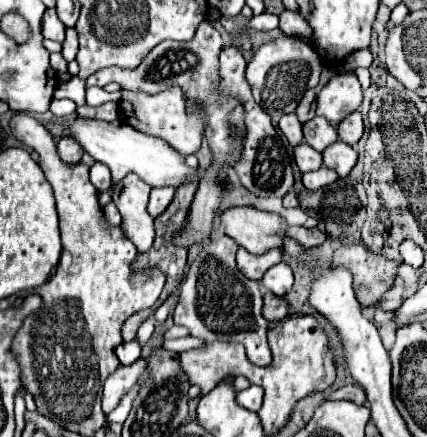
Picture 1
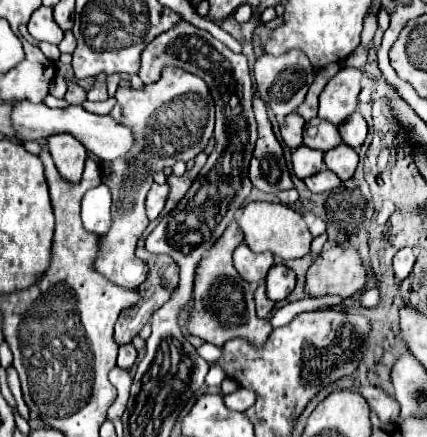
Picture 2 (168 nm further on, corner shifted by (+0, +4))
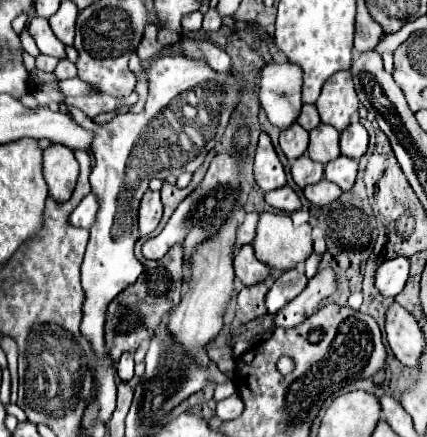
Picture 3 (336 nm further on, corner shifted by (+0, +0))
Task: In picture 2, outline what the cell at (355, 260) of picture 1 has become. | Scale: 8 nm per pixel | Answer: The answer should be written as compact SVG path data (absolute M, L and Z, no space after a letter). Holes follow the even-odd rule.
M333 246L323 250L307 270L305 294L307 296L353 296L365 290L367 272L361 264L357 250Z

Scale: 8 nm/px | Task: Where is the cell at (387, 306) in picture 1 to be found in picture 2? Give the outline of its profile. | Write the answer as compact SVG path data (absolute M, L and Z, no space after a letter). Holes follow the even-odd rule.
M323 296L320 298L305 298L295 302L289 302L276 310L270 319L273 328L288 324L297 314L305 311L315 311L323 306L334 306L343 302L339 296Z

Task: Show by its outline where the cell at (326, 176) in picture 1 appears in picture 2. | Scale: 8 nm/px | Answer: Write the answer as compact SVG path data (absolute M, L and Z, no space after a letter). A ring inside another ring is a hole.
M323 168L321 172L305 178L305 184L307 188L313 192L313 194L321 194L321 192L327 192L327 190L333 190L341 184L341 180L337 178L337 174L333 174L331 170Z

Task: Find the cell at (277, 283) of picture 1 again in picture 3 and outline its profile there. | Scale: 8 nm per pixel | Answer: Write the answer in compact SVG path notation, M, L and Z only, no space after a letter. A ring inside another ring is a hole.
M285 270L275 282L273 286L269 288L267 296L265 296L265 304L267 304L267 310L271 314L277 314L287 302L291 302L307 284L307 278L303 272L299 270Z

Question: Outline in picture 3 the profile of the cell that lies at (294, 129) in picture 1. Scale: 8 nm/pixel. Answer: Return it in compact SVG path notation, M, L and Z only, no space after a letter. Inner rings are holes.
M295 122L293 126L289 126L289 130L281 130L279 146L283 154L289 158L289 162L303 156L307 150L307 144L309 144L309 132L301 124Z

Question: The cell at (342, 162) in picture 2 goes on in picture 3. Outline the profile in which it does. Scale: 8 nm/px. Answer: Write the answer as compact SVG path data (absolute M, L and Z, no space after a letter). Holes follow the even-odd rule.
M339 156L325 164L325 178L335 182L341 190L351 190L357 176L357 160L349 156Z

